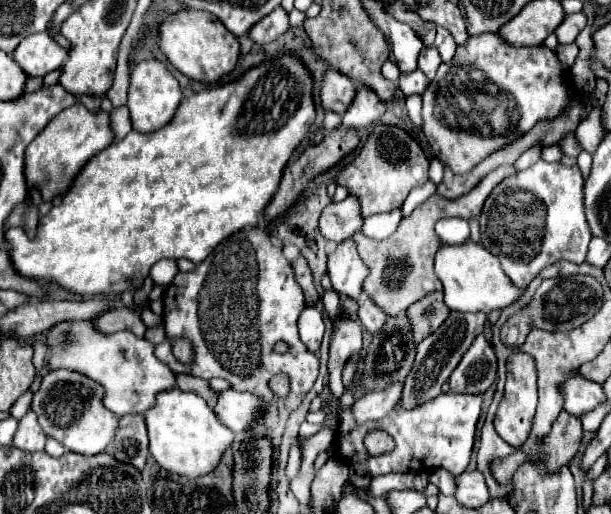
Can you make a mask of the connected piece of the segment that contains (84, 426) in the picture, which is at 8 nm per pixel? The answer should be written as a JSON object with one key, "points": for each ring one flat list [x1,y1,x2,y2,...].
{"points":[[52,370,44,376,40,390,32,398,32,410,38,414,44,434,56,438,66,450,94,456,104,452,118,430,118,418,104,406,104,388,92,378,74,370]]}

